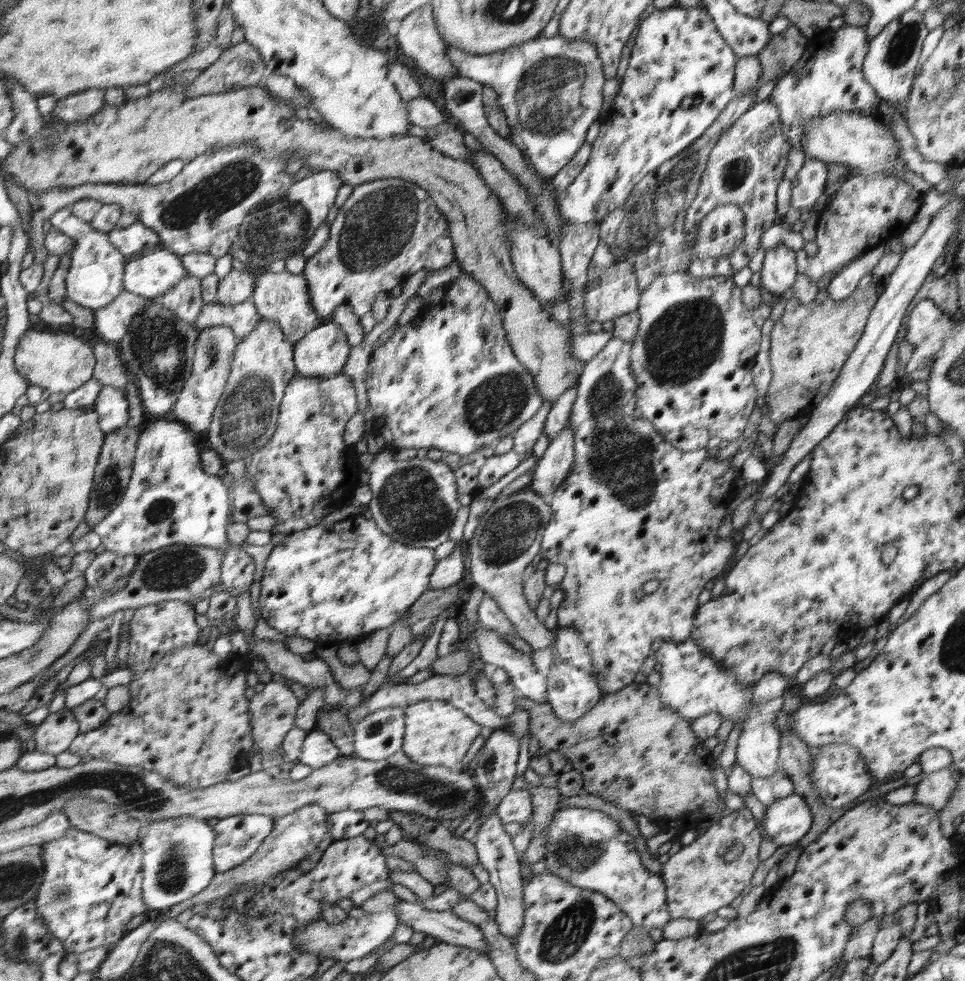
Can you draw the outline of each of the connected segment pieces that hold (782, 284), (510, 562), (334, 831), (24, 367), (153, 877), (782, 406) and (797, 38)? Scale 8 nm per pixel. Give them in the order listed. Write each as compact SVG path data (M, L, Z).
M778 245L767 249L762 268L760 269L759 286L766 288L773 295L782 296L788 288L792 288L796 280L796 252L786 245Z
M527 486L509 495L499 495L479 520L471 541L465 544L467 582L471 587L481 588L507 614L520 638L532 647L532 651L544 650L556 643L556 631L548 630L528 607L522 579L524 570L540 552L542 530L546 529L551 517L549 504Z
M347 808L327 815L327 829L334 841L360 836L368 826L369 822L364 820L360 810Z
M33 328L23 336L17 350L16 366L32 385L49 388L52 392L65 392L68 395L82 388L95 377L97 356L95 349L74 334L55 334Z
M190 816L150 821L148 833L140 842L143 849L143 899L148 912L160 913L200 894L217 873L213 867L215 834L206 819Z
M866 281L857 288L846 300L832 300L827 297L824 301L815 301L810 304L800 304L794 296L783 303L782 317L774 323L771 334L770 360L772 378L765 394L765 412L772 422L777 425L784 420L790 420L798 414L806 414L820 403L831 390L832 382L836 380L840 368L846 366L851 352L858 346L867 326L867 320L878 302L880 290L878 284Z
M792 24L782 33L773 34L762 52L757 54L761 62L760 82L764 84L788 73L806 50L807 39L808 37Z

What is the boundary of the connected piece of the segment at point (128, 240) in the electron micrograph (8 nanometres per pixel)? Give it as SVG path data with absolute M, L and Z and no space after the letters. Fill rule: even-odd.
M139 221L127 228L116 229L110 232L110 241L125 258L139 254L144 248L160 244L159 234L154 229L148 229Z

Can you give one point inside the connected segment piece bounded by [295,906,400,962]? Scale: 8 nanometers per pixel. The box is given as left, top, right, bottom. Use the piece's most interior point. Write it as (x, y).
(352, 938)

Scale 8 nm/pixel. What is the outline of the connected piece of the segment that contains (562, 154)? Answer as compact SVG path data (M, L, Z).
M558 34L552 38L544 37L540 35L536 40L527 40L526 43L519 44L516 48L507 48L496 52L496 56L483 56L483 55L471 55L470 53L464 52L463 49L456 48L447 44L447 55L451 58L452 64L457 68L459 76L468 77L472 80L480 81L484 86L492 87L497 96L497 104L503 110L504 118L508 122L508 128L511 129L510 141L524 154L527 160L530 160L530 165L534 168L535 172L542 174L546 178L552 178L557 175L560 170L566 169L571 159L586 142L586 136L590 126L599 119L601 108L603 107L603 86L606 82L603 73L603 63L600 59L598 45L592 40L569 40L564 36Z

